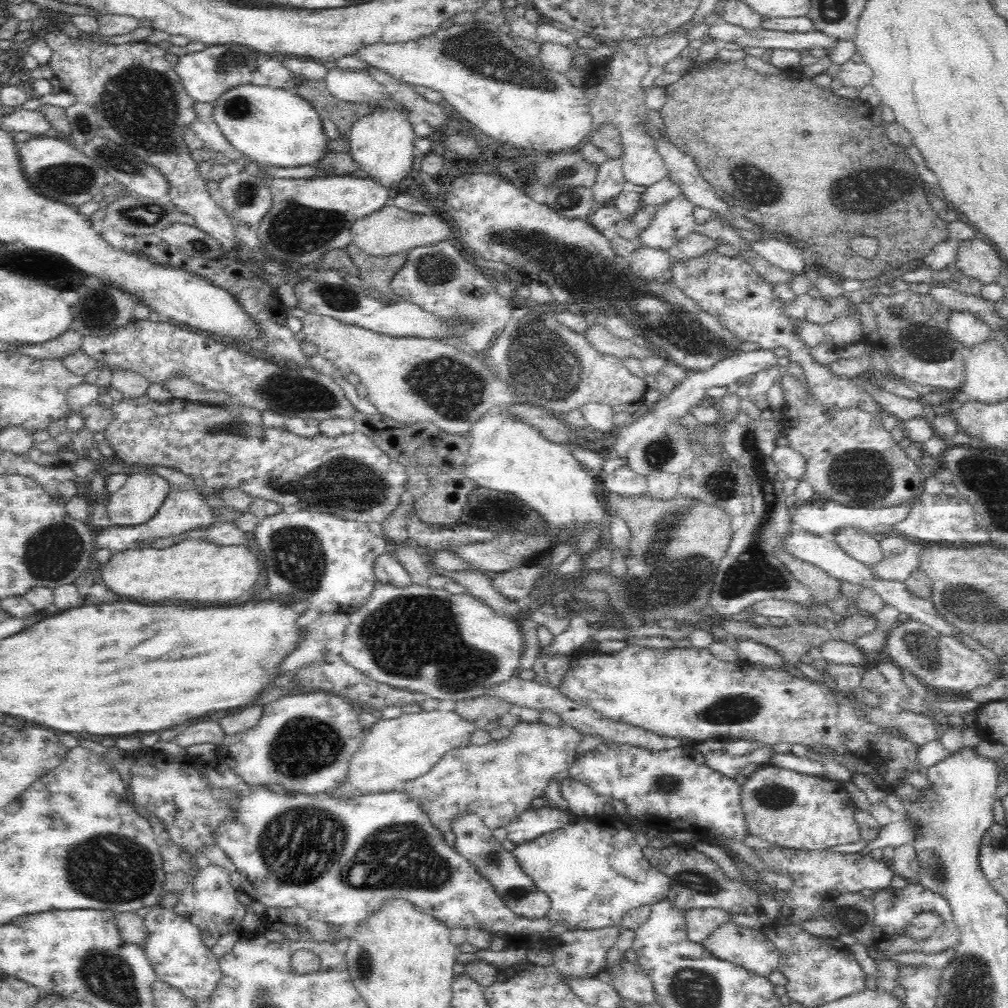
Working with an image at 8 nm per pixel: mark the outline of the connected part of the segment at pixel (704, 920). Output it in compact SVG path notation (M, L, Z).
M720 908L688 909L683 912L688 938L695 943L704 942L719 926L728 922L728 913Z

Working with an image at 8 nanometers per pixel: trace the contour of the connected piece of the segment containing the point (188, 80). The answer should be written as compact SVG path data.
M230 43L224 46L209 46L200 52L188 53L179 57L176 72L184 84L186 93L196 103L216 104L220 96L223 96L228 90L241 85L252 85L253 73L256 72L260 63L256 52Z

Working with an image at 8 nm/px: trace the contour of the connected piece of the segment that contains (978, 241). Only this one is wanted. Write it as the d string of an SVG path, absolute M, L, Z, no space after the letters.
M979 236L959 241L954 264L956 270L984 285L994 283L1005 272L998 251Z

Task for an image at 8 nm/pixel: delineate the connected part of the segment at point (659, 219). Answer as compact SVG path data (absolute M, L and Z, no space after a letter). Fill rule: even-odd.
M682 194L657 206L650 225L639 232L637 243L642 247L669 251L679 240L695 232L695 207Z

